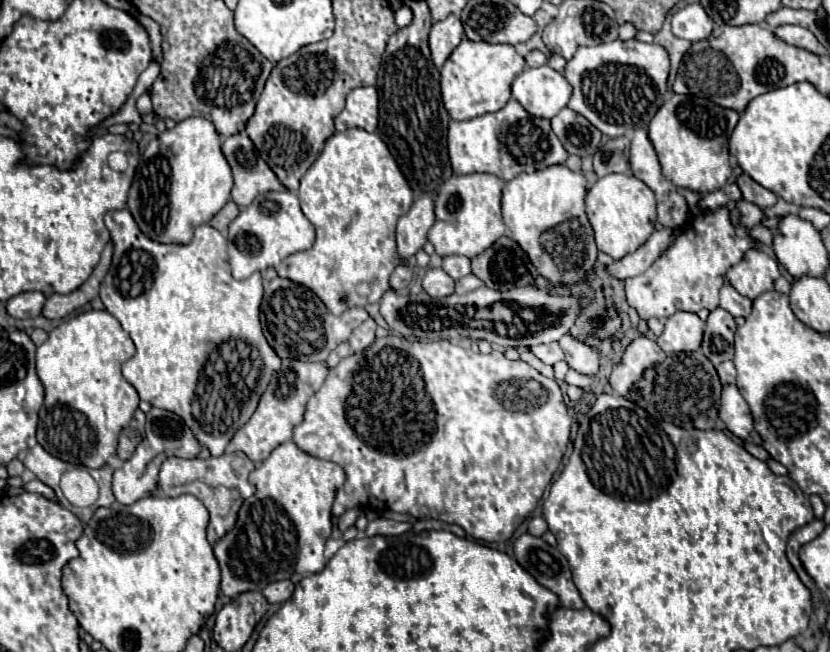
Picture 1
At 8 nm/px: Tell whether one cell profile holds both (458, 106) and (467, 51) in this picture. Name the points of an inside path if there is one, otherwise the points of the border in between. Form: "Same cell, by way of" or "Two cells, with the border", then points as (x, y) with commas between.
Same cell, by way of (461, 89)

